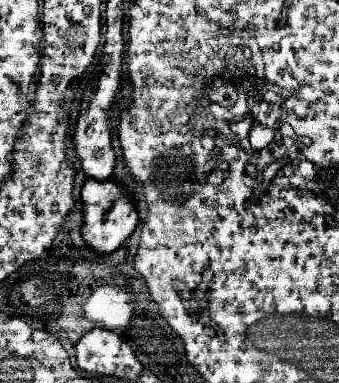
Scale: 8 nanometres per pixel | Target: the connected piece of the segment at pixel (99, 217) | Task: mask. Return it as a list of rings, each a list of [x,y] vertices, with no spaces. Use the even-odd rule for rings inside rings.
[[[86,179],[84,189],[82,189],[82,203],[84,203],[82,237],[88,243],[88,247],[98,253],[116,251],[134,233],[134,229],[138,225],[136,201],[126,191],[124,183],[120,183],[116,179],[106,179],[106,181]]]

